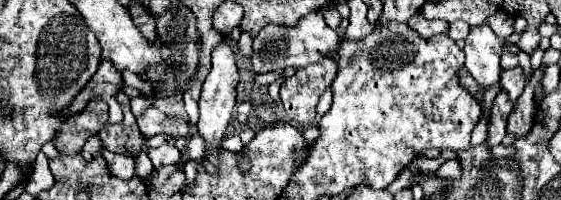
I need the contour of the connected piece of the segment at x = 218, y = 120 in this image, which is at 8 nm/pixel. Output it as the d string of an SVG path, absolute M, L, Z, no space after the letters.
M222 33L222 41L216 45L216 49L212 51L212 69L208 73L208 77L204 79L202 85L202 93L198 99L198 109L200 109L200 119L196 123L200 137L208 143L208 145L216 145L224 139L226 127L232 119L232 109L236 105L236 85L238 85L238 67L236 67L236 59L234 59L234 51L230 47L230 39L226 33Z

